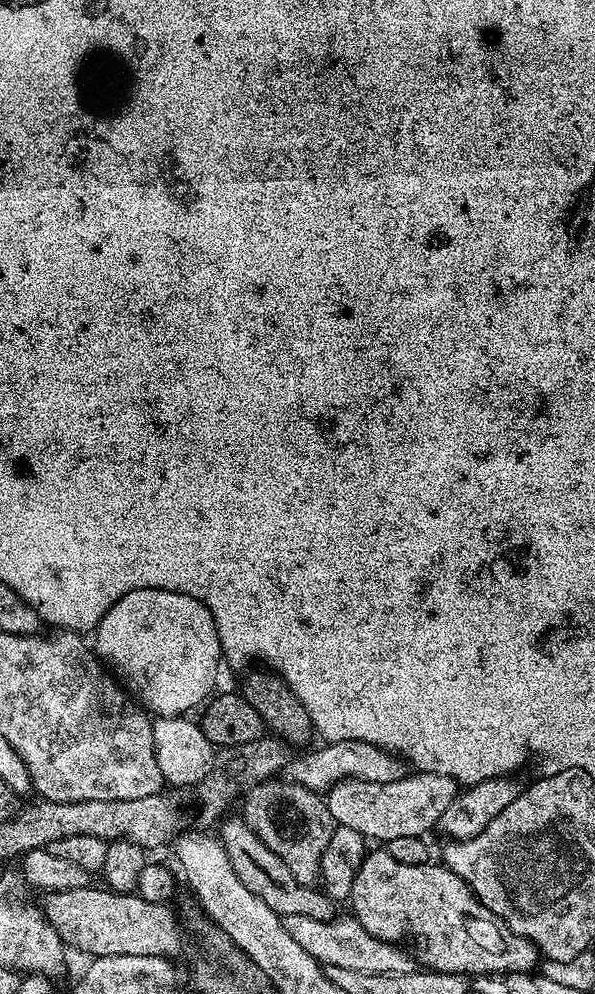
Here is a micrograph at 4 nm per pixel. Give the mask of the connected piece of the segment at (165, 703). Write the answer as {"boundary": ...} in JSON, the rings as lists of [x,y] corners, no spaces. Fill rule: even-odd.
{"boundary":[[[161,588],[134,590],[110,606],[108,613],[100,619],[100,625],[94,629],[95,636],[94,648],[99,659],[153,717],[184,716],[191,713],[188,712],[191,708],[199,709],[213,695],[212,687],[220,672],[222,653],[214,618],[200,600]]]}

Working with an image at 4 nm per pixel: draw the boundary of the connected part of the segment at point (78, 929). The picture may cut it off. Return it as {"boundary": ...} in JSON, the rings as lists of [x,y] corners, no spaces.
{"boundary":[[[89,886],[74,888],[61,892],[49,891],[42,903],[44,917],[54,926],[54,930],[69,949],[77,948],[80,952],[89,952],[89,957],[117,956],[118,954],[142,954],[143,956],[162,956],[176,958],[184,948],[184,932],[182,920],[167,903],[146,902],[139,894],[130,892],[113,892],[107,887]]]}

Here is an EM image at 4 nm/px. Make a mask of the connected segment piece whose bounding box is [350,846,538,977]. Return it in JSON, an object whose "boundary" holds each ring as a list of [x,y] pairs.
{"boundary":[[[380,846],[377,852],[369,851],[356,871],[352,882],[350,897],[351,915],[374,938],[403,941],[403,936],[416,943],[415,955],[425,969],[434,972],[445,972],[455,976],[507,976],[509,974],[528,974],[538,961],[538,949],[525,936],[517,936],[505,926],[504,921],[493,916],[489,908],[481,904],[470,890],[470,886],[458,874],[440,862],[429,862],[424,865],[403,865],[392,857],[387,847]]]}

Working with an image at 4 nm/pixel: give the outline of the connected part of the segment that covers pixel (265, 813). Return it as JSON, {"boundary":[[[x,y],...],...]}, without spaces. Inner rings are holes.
{"boundary":[[[273,778],[263,780],[261,784],[256,784],[244,792],[243,804],[242,819],[244,823],[254,830],[254,834],[258,834],[258,838],[262,842],[266,842],[266,846],[270,846],[270,850],[274,850],[274,854],[278,854],[278,858],[282,858],[282,862],[286,862],[290,874],[294,874],[294,878],[298,878],[298,882],[315,885],[320,879],[320,859],[326,850],[326,842],[330,842],[330,838],[338,826],[336,819],[330,814],[327,799],[321,793],[311,792],[306,786],[294,784],[287,778]]]}

